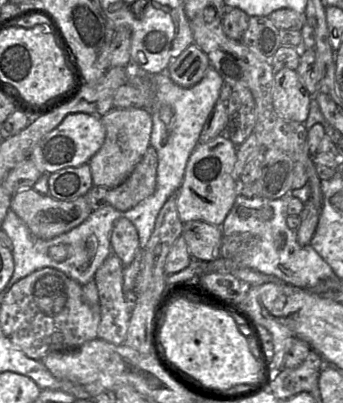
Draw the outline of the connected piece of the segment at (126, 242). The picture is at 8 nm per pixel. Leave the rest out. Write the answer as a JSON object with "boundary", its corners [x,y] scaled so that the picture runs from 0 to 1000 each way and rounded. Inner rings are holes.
{"boundary":[[[370,541],[341,543],[321,586],[327,625],[344,635],[362,660],[391,645],[405,610],[405,583],[391,556]]]}

